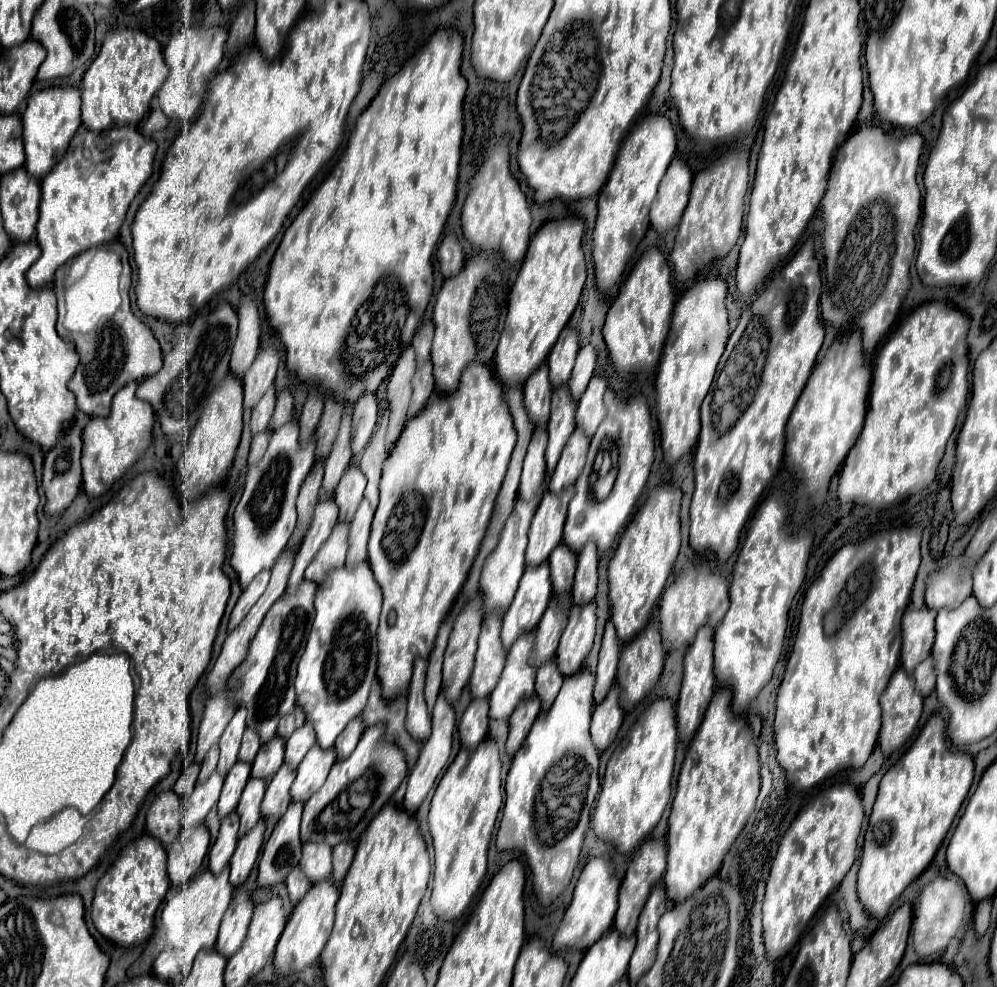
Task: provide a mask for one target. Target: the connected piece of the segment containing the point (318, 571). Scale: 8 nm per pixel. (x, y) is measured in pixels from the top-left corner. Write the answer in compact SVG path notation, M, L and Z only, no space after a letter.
M348 521L336 523L330 539L322 545L322 549L318 551L318 555L314 557L314 561L308 565L304 573L308 581L314 581L320 585L324 581L324 575L330 569L344 565L344 557L348 551L348 527L350 527Z

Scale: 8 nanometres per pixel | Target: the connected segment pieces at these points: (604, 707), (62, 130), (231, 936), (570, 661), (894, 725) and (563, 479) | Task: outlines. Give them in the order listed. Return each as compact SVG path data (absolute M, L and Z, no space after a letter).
M612 685L606 699L600 705L596 705L596 709L592 713L590 735L600 753L614 741L614 737L622 725L622 717L624 717L624 711L620 707L620 687Z
M48 87L34 93L22 115L24 123L24 149L26 149L26 171L32 177L42 179L66 151L66 145L80 127L80 89L76 87Z
M238 891L232 897L232 901L228 905L228 911L222 917L218 941L216 941L216 949L222 955L230 957L242 945L242 941L246 937L250 917L252 917L252 909L254 909L254 903L252 903L248 891Z
M594 603L574 605L570 609L570 621L556 653L556 661L558 667L562 669L562 675L574 675L580 669L584 657L592 649L594 631L596 631L596 605Z
M898 669L880 697L880 707L882 729L878 745L884 755L890 755L912 737L922 713L922 695L916 691L912 675Z
M576 427L576 431L570 435L570 439L566 441L562 449L560 461L550 479L550 487L548 487L550 491L558 493L562 487L572 485L578 479L578 475L582 473L584 461L586 461L588 445L590 445L590 437L580 427Z

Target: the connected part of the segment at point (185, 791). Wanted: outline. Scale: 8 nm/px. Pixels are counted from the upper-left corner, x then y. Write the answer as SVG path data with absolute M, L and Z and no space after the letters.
M186 767L186 769L180 773L180 777L178 777L176 785L174 785L174 791L176 791L178 795L182 795L182 797L188 797L188 795L192 793L194 785L196 785L196 777L198 777L198 769Z

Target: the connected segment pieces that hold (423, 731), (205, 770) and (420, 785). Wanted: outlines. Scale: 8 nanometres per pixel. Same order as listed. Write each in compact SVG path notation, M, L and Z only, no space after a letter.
M426 659L414 663L414 673L408 689L408 715L406 729L416 739L426 739L430 735L430 717L424 703L424 677L426 677Z
M214 745L214 747L206 753L206 757L204 757L202 771L200 771L200 777L198 777L198 781L200 781L200 783L202 783L202 781L206 781L206 779L208 779L208 775L216 769L216 763L218 763L218 747Z
M440 691L434 711L432 711L432 735L426 739L426 743L420 749L420 757L414 765L414 769L408 775L408 787L406 787L406 795L404 795L404 809L414 815L416 809L420 807L420 803L424 801L424 797L428 795L428 791L432 789L438 773L442 771L442 767L448 763L450 751L452 751L452 733L454 733L454 725L456 725L456 715L452 705L446 701L444 691Z

